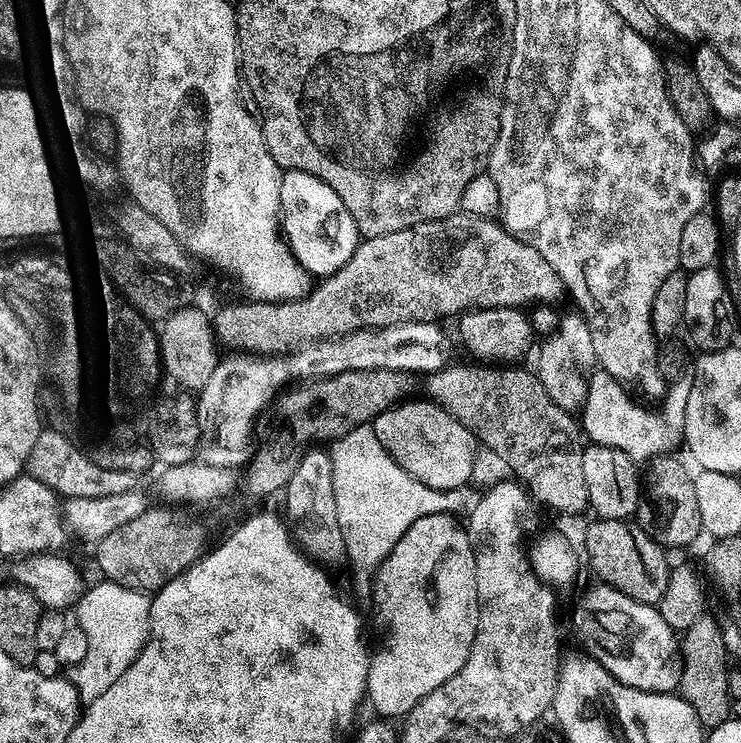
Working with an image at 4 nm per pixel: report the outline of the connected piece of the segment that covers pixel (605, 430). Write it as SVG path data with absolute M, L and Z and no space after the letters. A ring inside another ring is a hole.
M603 370L593 371L582 409L583 435L591 443L622 450L631 460L637 462L647 462L654 456L675 453L675 448L681 447L684 435L686 398L690 394L690 383L687 379L681 378L669 388L672 389L665 394L660 412L651 412L650 409L635 404L631 394L627 392L629 389L610 373Z

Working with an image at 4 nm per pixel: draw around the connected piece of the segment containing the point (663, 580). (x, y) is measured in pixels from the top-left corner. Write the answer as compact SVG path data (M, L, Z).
M593 519L593 524L584 532L584 548L588 551L586 564L592 567L592 572L599 583L609 584L614 590L626 594L643 604L659 605L664 599L664 591L668 585L670 563L664 555L661 545L649 543L648 568L644 565L644 556L640 553L640 544L636 541L637 533L627 527L623 520Z

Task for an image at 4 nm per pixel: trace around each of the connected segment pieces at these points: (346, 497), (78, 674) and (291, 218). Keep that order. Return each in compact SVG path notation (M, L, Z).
M371 424L358 426L335 440L330 455L338 526L344 535L346 563L352 567L352 578L364 598L371 597L376 569L390 550L394 550L398 538L402 538L402 534L406 534L418 518L439 512L467 514L480 501L481 493L468 488L472 486L453 486L445 490L418 482L407 470L398 466L398 462L394 462L384 444L378 442L378 434L374 434Z
M101 579L99 583L92 589L89 587L74 608L75 619L86 634L87 649L80 664L71 669L70 679L84 702L90 702L98 698L98 694L106 694L106 690L110 690L112 683L132 665L134 658L138 658L150 632L152 601L145 593L139 588L116 584L113 580Z
M285 171L280 205L289 247L313 277L333 276L351 258L362 239L342 198L338 198L336 191L314 174Z

